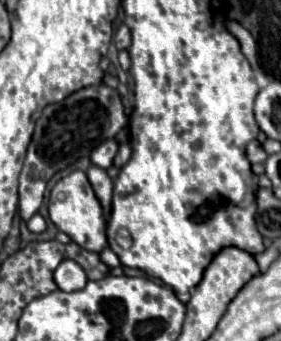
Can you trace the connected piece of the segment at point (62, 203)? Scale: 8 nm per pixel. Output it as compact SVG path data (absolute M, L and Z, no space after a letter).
M81 170L71 172L69 176L61 178L55 184L55 188L51 190L51 198L49 198L49 218L61 232L69 234L73 238L73 242L83 246L85 250L101 252L103 246L107 246L105 216L103 216L101 204L95 198L93 188L91 188L85 172L81 172Z

